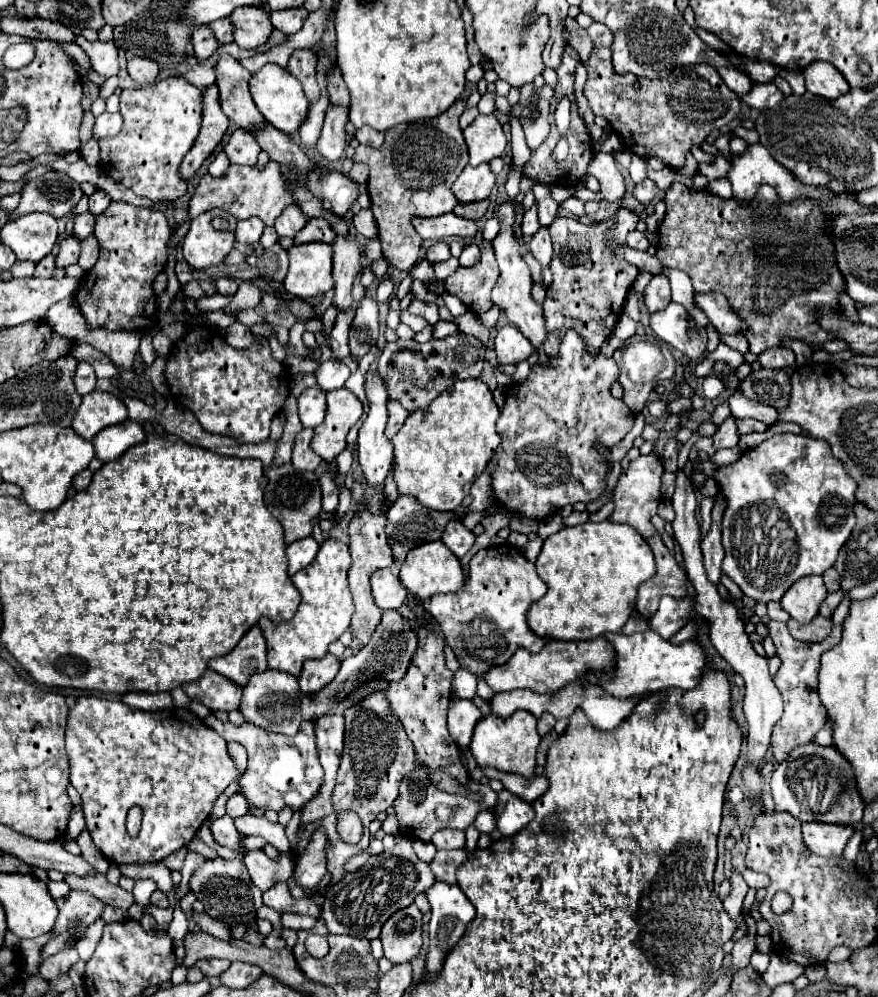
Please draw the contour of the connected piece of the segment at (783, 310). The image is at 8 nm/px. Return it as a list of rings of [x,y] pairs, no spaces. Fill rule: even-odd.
[[[673,183],[673,185],[667,189],[667,193],[665,193],[665,205],[667,205],[667,213],[665,213],[665,219],[663,219],[663,223],[659,225],[659,231],[657,231],[657,235],[659,235],[657,259],[659,259],[665,267],[673,267],[673,269],[685,271],[685,273],[691,277],[693,289],[695,289],[697,293],[715,291],[715,287],[709,287],[709,285],[719,285],[717,291],[721,291],[721,293],[731,301],[733,309],[735,309],[735,311],[739,313],[739,317],[747,323],[747,331],[745,331],[743,335],[745,335],[747,341],[749,341],[749,351],[751,351],[751,353],[757,353],[757,355],[759,355],[759,353],[763,353],[763,351],[767,351],[767,349],[771,349],[771,347],[779,347],[783,337],[803,339],[805,343],[809,343],[809,345],[813,345],[813,347],[819,347],[819,345],[823,345],[825,341],[833,341],[833,339],[835,339],[833,333],[821,329],[821,325],[819,325],[819,317],[821,317],[821,315],[831,313],[831,311],[833,311],[833,313],[843,313],[841,303],[839,303],[839,285],[845,285],[845,279],[843,279],[841,271],[837,271],[837,261],[835,261],[835,257],[831,255],[831,249],[829,249],[829,247],[831,247],[831,233],[827,231],[827,229],[831,227],[831,223],[827,223],[827,221],[833,221],[833,217],[835,217],[833,211],[827,211],[827,213],[825,213],[823,207],[821,207],[821,203],[813,203],[811,199],[797,199],[797,201],[791,201],[789,205],[787,205],[787,203],[781,203],[777,189],[773,189],[771,185],[761,185],[761,189],[759,189],[757,195],[753,197],[753,201],[743,201],[743,203],[739,203],[739,201],[735,201],[735,199],[723,199],[723,197],[719,197],[719,195],[713,195],[713,193],[705,191],[705,189],[703,189],[703,191],[697,191],[697,189],[691,189],[691,187],[683,185],[683,183]],[[811,295],[821,295],[821,299],[815,301]]]

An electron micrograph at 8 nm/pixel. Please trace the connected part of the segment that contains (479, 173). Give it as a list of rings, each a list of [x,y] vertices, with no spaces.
[[[467,165],[451,185],[451,191],[459,199],[459,203],[473,203],[487,199],[493,185],[495,175],[491,173],[489,165],[477,165],[477,167]]]

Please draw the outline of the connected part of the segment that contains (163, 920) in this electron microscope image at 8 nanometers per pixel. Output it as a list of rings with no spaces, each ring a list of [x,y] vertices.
[[[147,905],[147,909],[149,909],[149,911],[151,911],[151,915],[157,919],[159,927],[163,927],[163,929],[167,929],[167,927],[169,927],[169,923],[171,923],[171,919],[173,919],[173,907],[159,909],[159,907],[155,907],[155,905]]]

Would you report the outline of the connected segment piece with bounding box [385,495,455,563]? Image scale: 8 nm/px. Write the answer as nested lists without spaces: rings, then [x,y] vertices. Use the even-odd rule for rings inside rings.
[[[399,495],[393,507],[387,511],[387,541],[391,545],[397,563],[405,561],[405,555],[423,543],[441,539],[441,533],[455,513],[439,513],[425,509],[415,497]]]

